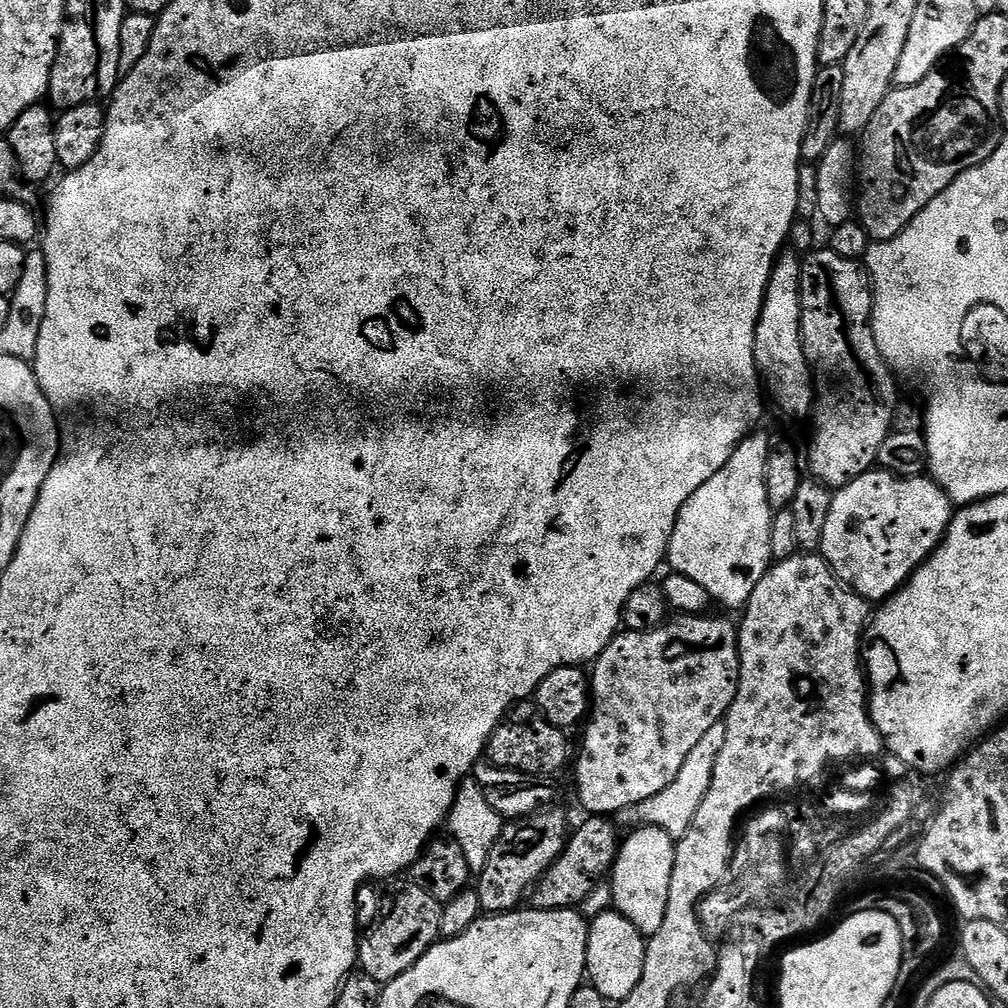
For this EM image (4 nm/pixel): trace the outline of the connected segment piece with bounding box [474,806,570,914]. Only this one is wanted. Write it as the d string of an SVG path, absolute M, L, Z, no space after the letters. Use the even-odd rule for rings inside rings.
M544 806L529 816L509 819L498 834L498 842L494 842L494 850L490 850L486 866L474 880L480 907L485 913L495 914L519 909L520 899L523 896L525 899L526 893L535 888L544 876L544 871L562 854L570 836L570 824L568 828L568 816L562 809L552 807Z

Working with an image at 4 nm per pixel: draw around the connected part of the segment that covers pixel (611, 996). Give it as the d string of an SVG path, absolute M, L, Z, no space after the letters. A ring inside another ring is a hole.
M609 910L601 916L591 917L588 925L588 966L586 969L586 976L591 987L599 990L604 995L604 999L609 1002L625 1000L630 994L630 990L634 990L634 986L638 986L638 978L642 978L645 943L645 936L621 912Z

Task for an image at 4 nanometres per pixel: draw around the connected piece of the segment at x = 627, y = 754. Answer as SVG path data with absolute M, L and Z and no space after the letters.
M676 614L659 628L645 628L643 632L621 631L608 645L606 650L594 661L590 668L590 715L587 717L588 729L584 732L584 741L580 744L580 757L576 760L576 796L585 808L585 813L594 816L611 817L612 812L624 812L646 802L651 796L657 796L674 778L678 778L678 770L682 770L682 762L690 758L690 750L698 746L702 734L707 734L710 726L721 723L728 715L730 706L736 697L736 687L740 681L740 646L738 643L738 628L735 623L723 620L713 614L690 616Z

